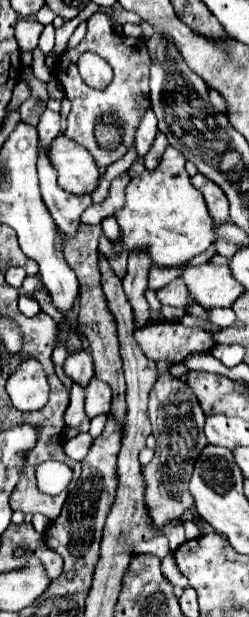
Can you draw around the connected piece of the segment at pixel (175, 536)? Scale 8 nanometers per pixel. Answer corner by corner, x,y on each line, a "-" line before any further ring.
168,526
168,528
164,528
164,534
168,536
172,550
176,550
176,546
180,546
180,544
186,542
186,538
184,538
184,528
182,528
182,526
178,526
178,528

